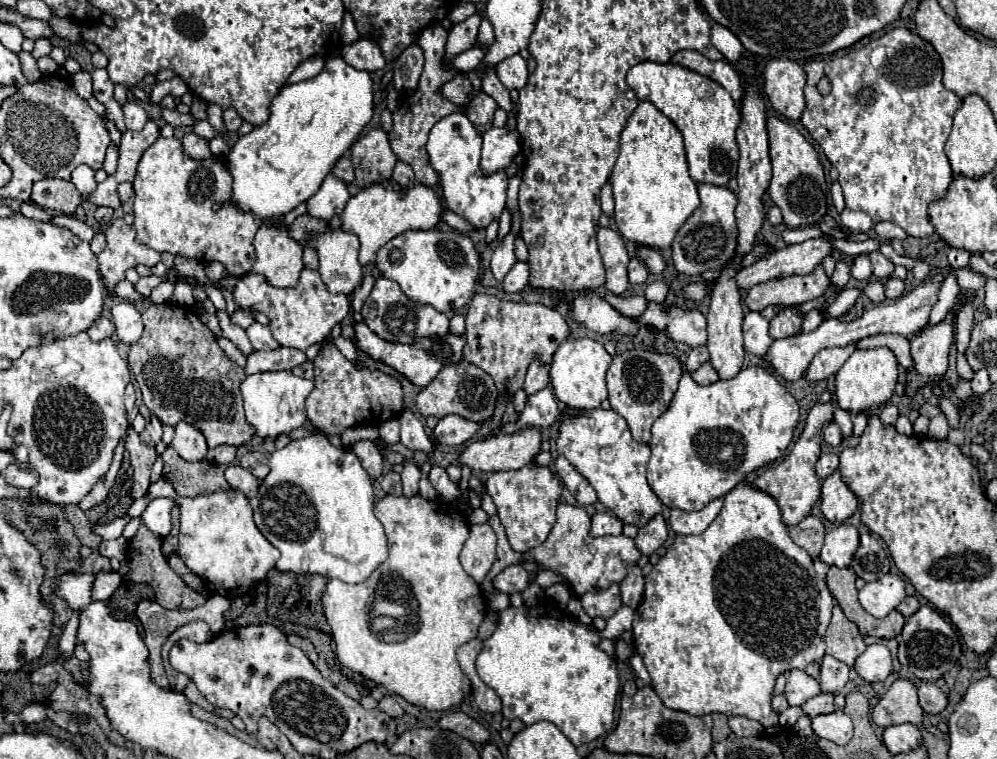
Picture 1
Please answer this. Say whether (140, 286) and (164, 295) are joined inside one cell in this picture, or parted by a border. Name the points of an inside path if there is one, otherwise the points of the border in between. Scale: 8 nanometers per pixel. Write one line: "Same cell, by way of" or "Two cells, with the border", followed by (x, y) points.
Two cells, with the border (149, 301), (149, 297), (153, 289), (155, 289), (161, 283), (170, 281), (172, 279)

